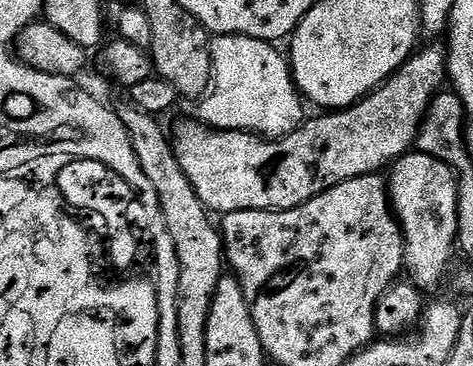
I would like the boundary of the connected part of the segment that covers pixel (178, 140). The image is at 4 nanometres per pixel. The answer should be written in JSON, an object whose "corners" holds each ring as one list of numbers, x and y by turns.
{"corners":[[426,47,414,54,395,71,377,91,371,91,360,103,345,109,322,113,319,119,307,118,301,127,282,139,267,139,250,131,216,131,197,118,186,119,172,131,172,144,180,168,191,182,196,197,214,213,227,211,287,211,304,205,312,197,336,184,361,175,373,175,389,168,418,142,418,129,435,95,447,82,446,57,441,50]]}

